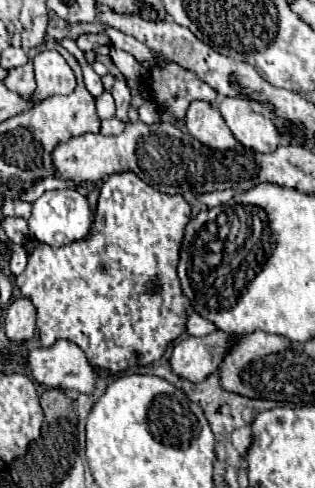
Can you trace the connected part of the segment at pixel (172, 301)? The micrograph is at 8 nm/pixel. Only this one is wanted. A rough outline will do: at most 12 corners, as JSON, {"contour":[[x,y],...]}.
{"contour":[[134,173],[16,277],[42,347],[112,373],[186,329],[190,205]]}

